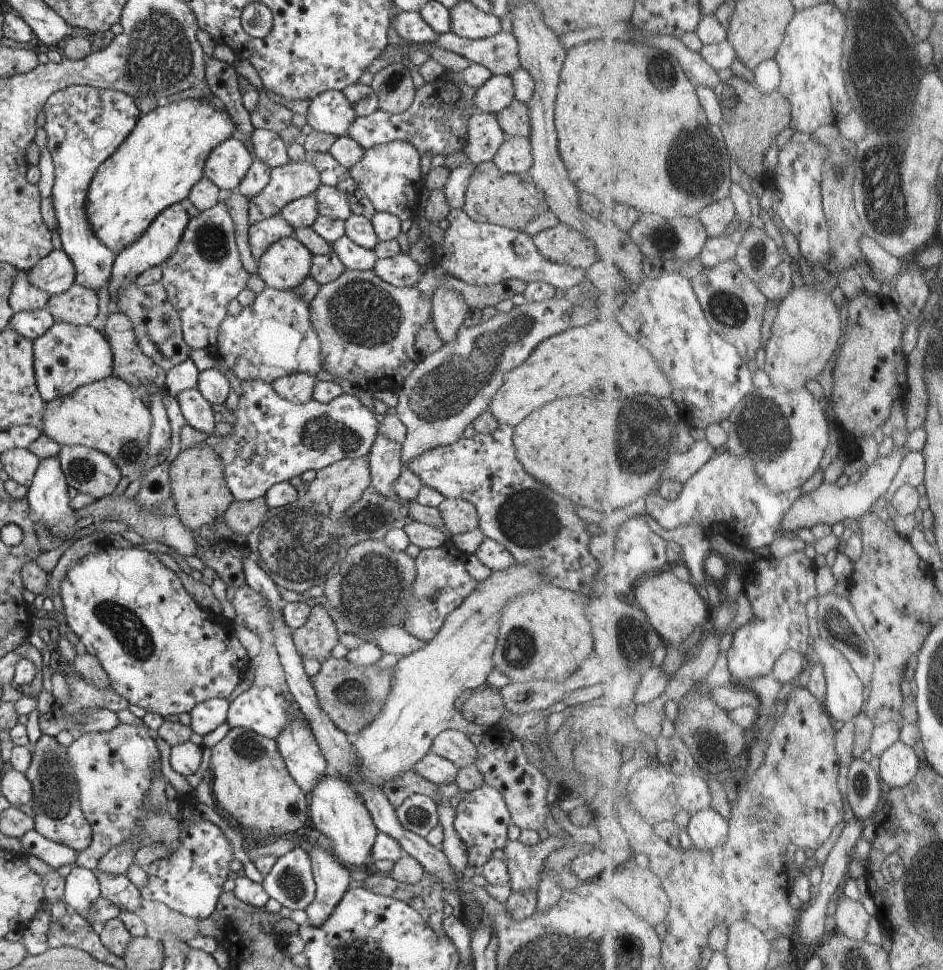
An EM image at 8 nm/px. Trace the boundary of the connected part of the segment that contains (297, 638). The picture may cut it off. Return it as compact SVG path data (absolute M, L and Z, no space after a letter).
M314 604L306 624L293 630L293 643L302 660L314 659L321 663L331 656L341 634L328 615L325 606Z

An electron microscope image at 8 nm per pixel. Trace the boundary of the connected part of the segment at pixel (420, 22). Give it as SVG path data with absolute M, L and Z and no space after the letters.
M400 11L391 18L391 26L398 38L412 41L414 44L429 43L436 37L437 32L426 24L423 16L416 11Z

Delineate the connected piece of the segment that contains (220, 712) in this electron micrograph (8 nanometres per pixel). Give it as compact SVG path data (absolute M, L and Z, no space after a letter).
M216 697L196 704L189 712L191 718L189 727L200 736L210 734L220 724L226 722L228 707L228 700L222 697Z

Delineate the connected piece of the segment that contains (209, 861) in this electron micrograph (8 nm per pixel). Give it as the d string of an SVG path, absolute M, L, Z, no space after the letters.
M188 822L178 850L146 868L148 880L147 885L140 888L141 898L164 902L172 910L178 910L192 918L207 919L217 910L224 882L233 877L228 869L228 864L233 860L232 854L228 836L218 826L211 822L193 826Z

